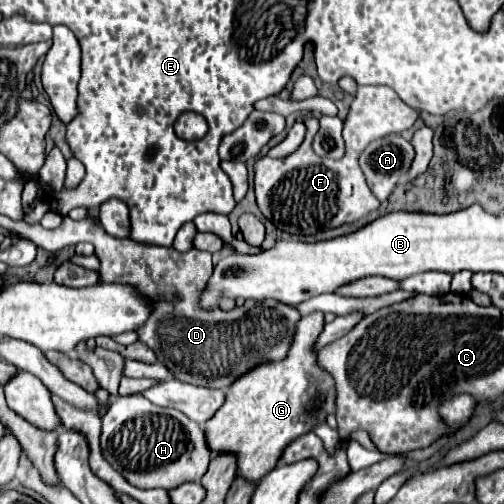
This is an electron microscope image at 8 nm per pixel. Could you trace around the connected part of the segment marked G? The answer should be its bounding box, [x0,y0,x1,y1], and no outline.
[206,312,336,482]

